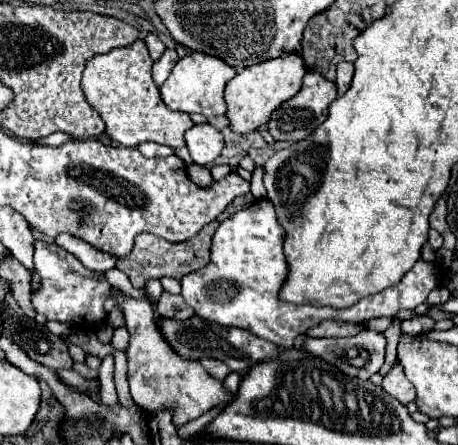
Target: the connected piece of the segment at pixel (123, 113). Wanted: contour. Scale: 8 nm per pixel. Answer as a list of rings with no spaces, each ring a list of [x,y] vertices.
[[[136,41],[130,47],[124,49],[112,49],[104,55],[96,55],[92,57],[86,67],[84,67],[84,75],[82,75],[82,91],[84,97],[88,101],[88,105],[92,109],[98,111],[98,115],[102,117],[102,121],[106,123],[106,133],[112,141],[120,143],[122,147],[138,147],[140,143],[146,141],[154,141],[160,145],[168,145],[172,149],[184,147],[184,133],[194,125],[190,121],[190,117],[186,113],[178,113],[178,111],[170,111],[164,101],[160,99],[160,91],[156,89],[154,81],[152,81],[152,59],[148,55],[146,43],[144,41]]]

